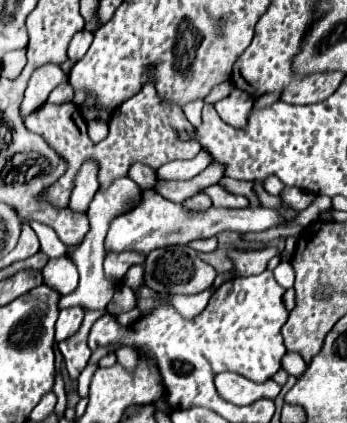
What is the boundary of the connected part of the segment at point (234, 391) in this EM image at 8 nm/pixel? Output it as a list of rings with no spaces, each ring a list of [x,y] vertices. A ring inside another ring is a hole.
[[[221,372],[215,378],[215,386],[217,386],[217,392],[227,402],[237,404],[237,406],[247,406],[247,404],[253,404],[261,398],[275,400],[275,396],[281,390],[281,386],[275,384],[273,380],[255,384],[249,378],[243,378],[241,374],[233,374],[233,372]]]

